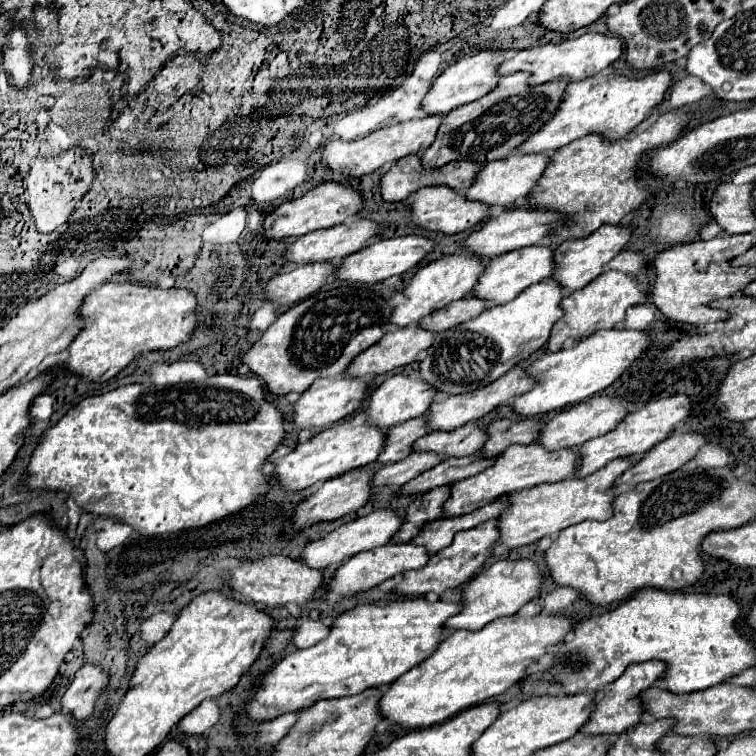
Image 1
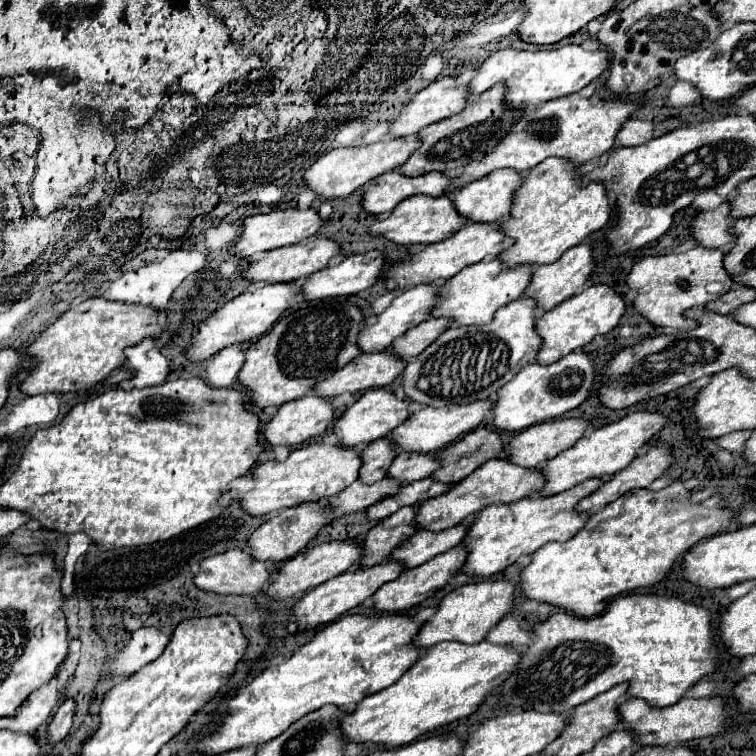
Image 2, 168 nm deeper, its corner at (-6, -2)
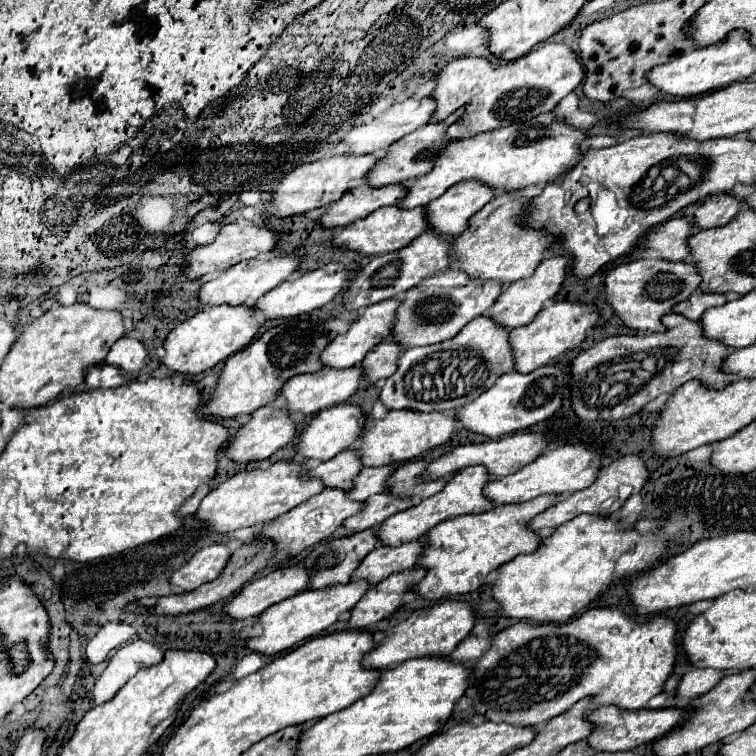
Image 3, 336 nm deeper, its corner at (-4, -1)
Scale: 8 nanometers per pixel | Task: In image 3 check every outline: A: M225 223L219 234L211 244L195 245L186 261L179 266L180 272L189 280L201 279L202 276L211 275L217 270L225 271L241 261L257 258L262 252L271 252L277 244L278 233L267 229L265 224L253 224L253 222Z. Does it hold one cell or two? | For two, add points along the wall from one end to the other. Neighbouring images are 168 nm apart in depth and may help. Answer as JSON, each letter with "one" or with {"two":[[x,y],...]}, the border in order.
{"A":"one"}

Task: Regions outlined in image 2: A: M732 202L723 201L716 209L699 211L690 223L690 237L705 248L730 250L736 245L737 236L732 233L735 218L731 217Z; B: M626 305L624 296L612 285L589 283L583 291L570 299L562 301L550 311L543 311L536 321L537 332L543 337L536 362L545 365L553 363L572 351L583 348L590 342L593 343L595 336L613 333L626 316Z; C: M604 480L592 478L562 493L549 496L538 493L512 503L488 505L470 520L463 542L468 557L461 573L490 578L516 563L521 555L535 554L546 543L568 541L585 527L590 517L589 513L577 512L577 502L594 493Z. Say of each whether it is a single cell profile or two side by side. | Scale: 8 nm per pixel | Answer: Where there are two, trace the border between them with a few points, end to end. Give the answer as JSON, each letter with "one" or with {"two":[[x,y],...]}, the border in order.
{"A":"one","B":"one","C":"one"}

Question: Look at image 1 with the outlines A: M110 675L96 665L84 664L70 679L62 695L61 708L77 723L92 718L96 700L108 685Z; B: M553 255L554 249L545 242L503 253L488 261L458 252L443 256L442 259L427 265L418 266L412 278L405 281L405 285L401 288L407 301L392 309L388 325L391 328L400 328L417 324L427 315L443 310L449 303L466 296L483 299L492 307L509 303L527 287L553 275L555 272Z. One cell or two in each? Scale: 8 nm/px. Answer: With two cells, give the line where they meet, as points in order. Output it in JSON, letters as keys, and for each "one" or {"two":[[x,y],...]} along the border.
{"A":"one","B":{"two":[[487,261],[481,268],[481,272],[468,295]]}}

